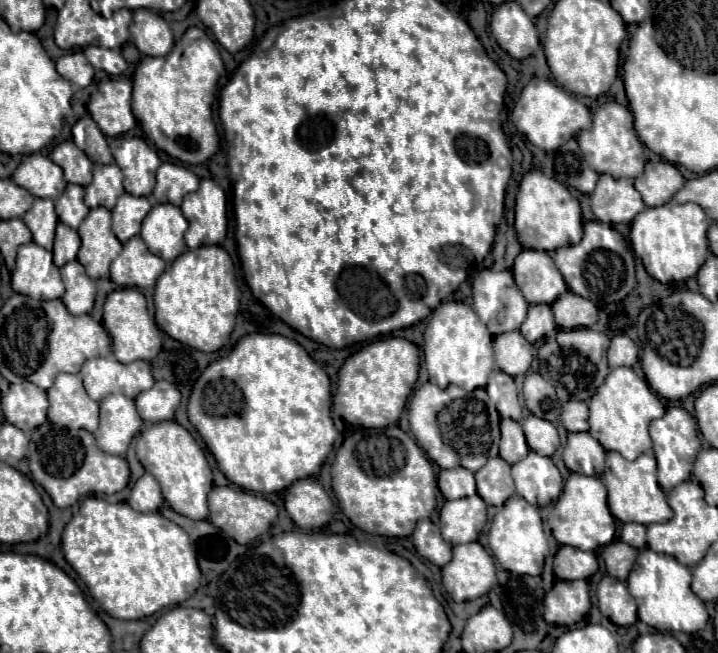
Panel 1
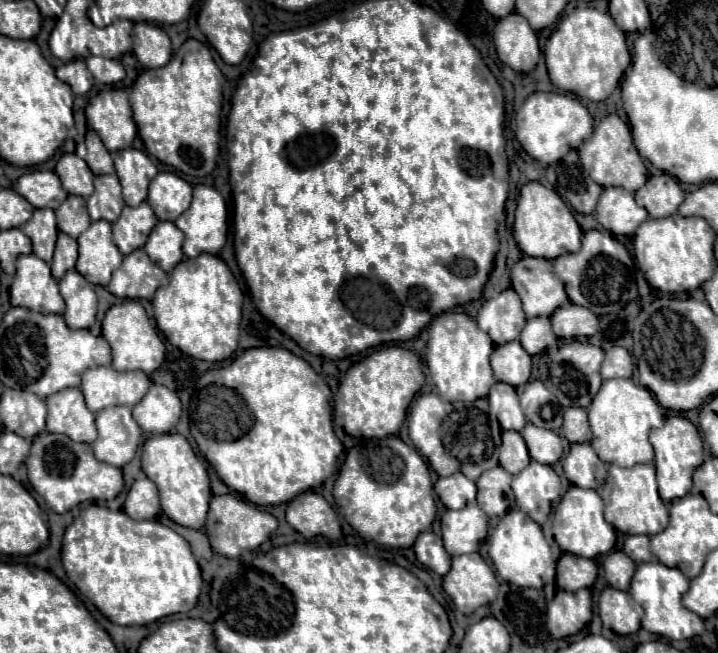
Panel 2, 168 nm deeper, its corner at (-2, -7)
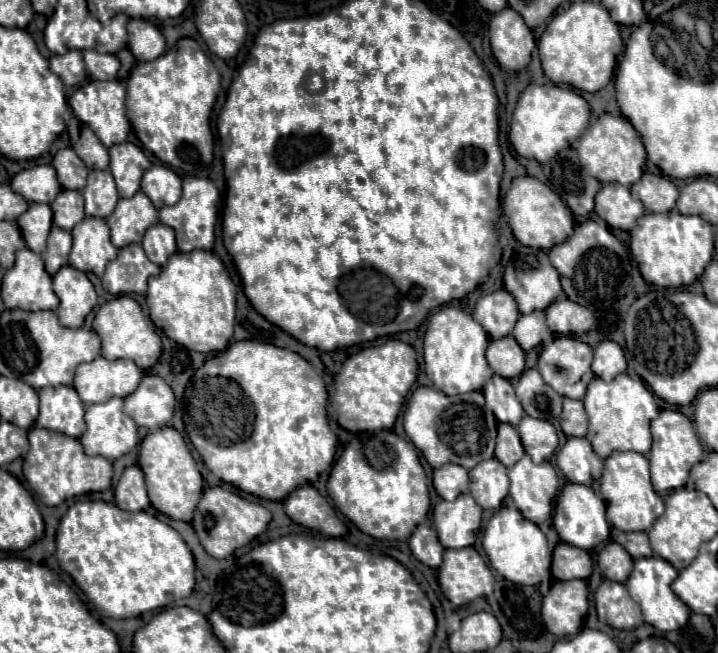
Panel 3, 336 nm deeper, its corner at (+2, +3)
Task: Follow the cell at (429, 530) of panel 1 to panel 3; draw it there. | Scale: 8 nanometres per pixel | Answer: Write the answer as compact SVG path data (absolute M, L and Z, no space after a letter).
M417 526L417 530L409 538L409 548L419 562L431 568L439 568L443 562L445 548L439 544L437 532L431 526Z

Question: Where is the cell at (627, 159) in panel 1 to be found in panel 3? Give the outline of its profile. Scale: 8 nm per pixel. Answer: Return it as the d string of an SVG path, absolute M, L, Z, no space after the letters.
M601 114L587 132L577 142L577 154L583 170L591 176L595 176L601 184L617 182L623 186L633 186L641 174L647 160L645 146L641 142L641 136L635 132L635 128L625 120L623 116L613 114Z

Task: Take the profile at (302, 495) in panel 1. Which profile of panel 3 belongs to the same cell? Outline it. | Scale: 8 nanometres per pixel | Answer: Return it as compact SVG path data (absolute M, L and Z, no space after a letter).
M313 486L297 488L295 492L291 492L291 496L283 500L283 506L285 514L305 528L319 530L335 538L347 536L347 526L341 518L337 518L335 508Z

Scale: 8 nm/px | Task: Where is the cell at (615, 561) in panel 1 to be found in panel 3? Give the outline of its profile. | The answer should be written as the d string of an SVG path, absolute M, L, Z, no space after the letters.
M609 542L601 550L597 564L599 564L601 572L605 574L605 578L619 580L619 582L625 582L627 576L631 574L631 568L633 568L631 556L627 556L627 550L617 542Z

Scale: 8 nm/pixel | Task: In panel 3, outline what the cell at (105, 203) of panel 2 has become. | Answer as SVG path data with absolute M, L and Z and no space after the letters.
M91 170L87 176L87 186L83 188L83 198L85 198L87 216L107 218L119 200L111 172L109 170Z

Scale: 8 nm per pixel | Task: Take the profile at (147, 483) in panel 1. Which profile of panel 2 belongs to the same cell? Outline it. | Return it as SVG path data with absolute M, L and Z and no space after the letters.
M139 478L127 492L123 512L135 520L153 520L161 512L159 494L149 478Z

